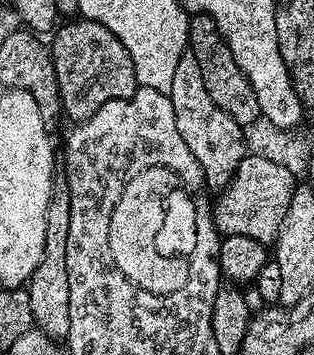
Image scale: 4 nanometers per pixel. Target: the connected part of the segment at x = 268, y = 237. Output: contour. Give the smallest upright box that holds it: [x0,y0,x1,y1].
[214,153,296,245]

